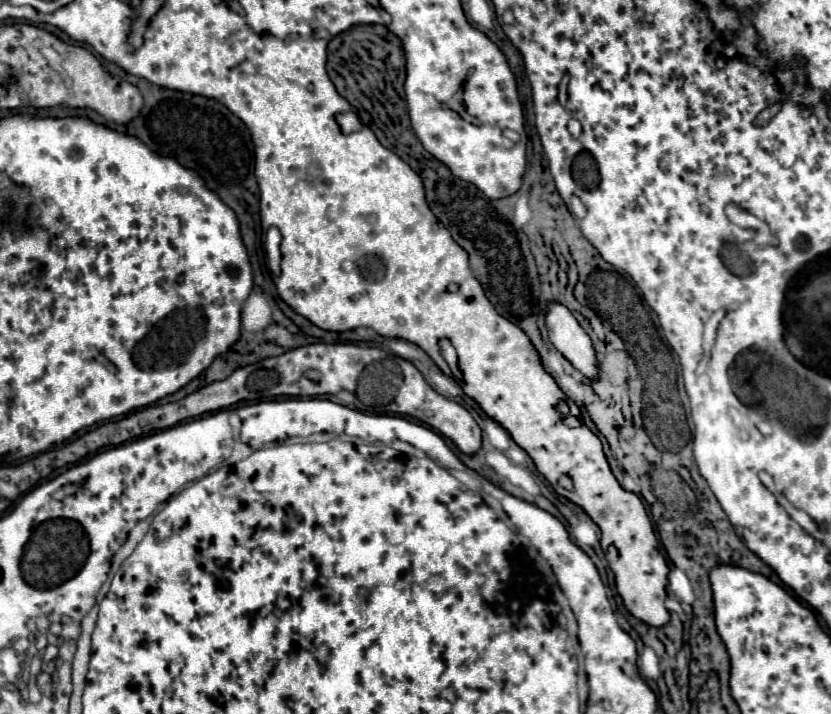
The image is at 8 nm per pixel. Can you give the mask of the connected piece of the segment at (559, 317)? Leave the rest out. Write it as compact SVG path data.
M549 302L549 312L545 318L547 334L551 344L589 380L597 380L597 352L591 344L587 332L579 326L573 314L557 302Z

